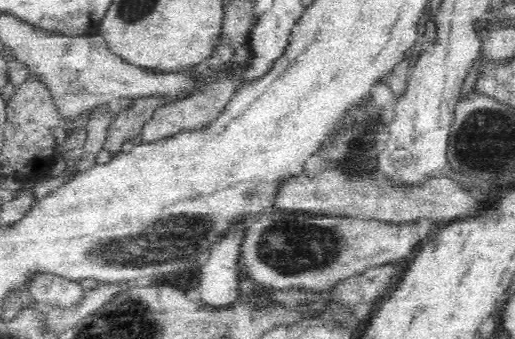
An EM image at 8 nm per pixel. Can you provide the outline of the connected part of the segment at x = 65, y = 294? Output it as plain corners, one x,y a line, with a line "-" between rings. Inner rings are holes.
32,273
25,278
26,292
38,304
54,308
74,308
79,305
85,291
77,281
55,273

